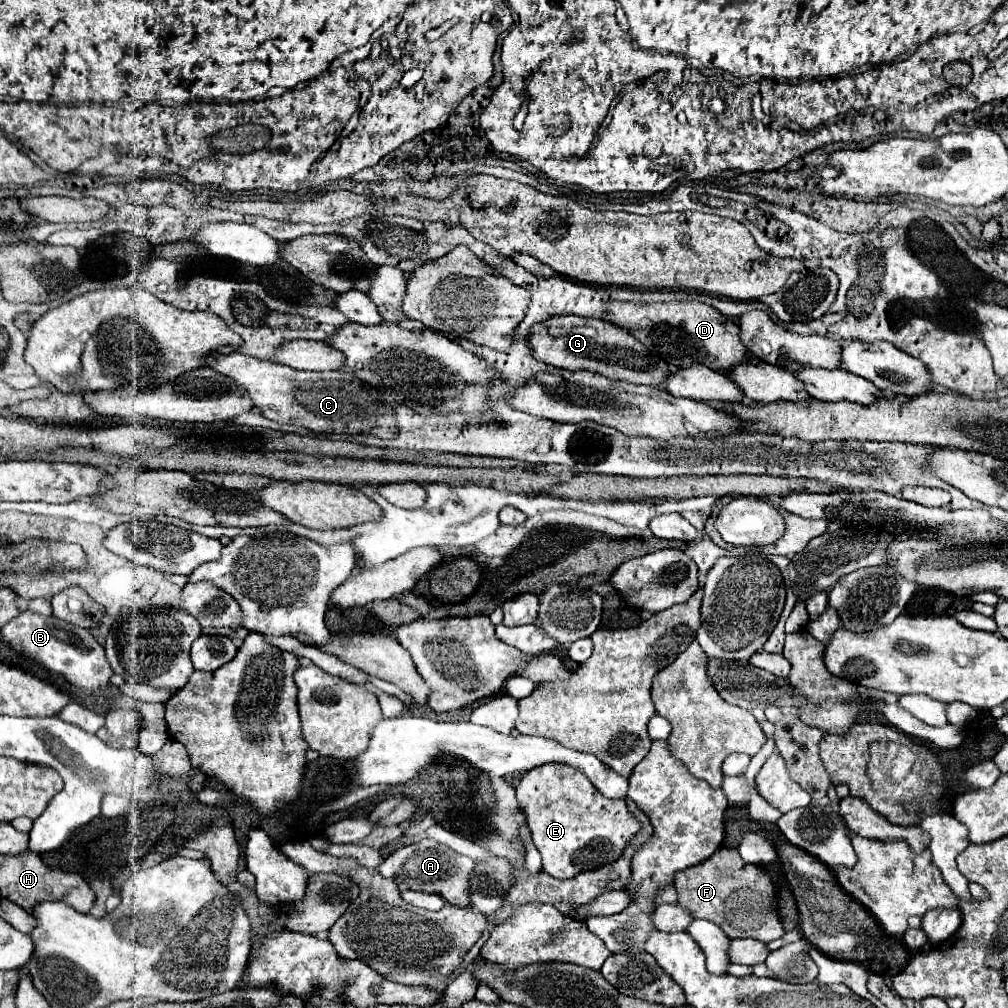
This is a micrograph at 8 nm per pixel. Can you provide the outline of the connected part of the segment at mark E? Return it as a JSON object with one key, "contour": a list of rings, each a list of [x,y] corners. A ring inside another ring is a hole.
{"contour":[[[547,763],[527,771],[515,791],[517,791],[519,805],[523,807],[523,813],[527,817],[527,825],[533,833],[533,843],[543,857],[543,871],[567,873],[567,879],[579,873],[581,863],[595,863],[595,867],[601,867],[615,861],[625,849],[627,841],[641,827],[637,819],[627,811],[627,805],[623,799],[603,797],[595,789],[595,785],[591,785],[587,775],[583,775],[581,769],[569,767],[565,763]]]}

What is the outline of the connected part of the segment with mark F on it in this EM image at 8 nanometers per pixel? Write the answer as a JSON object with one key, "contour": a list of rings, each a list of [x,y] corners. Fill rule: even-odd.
{"contour":[[[735,847],[717,849],[709,859],[683,869],[675,875],[675,889],[679,903],[695,917],[713,921],[729,939],[751,937],[763,943],[779,939],[785,931],[779,921],[775,887],[771,877],[757,865],[741,861]]]}

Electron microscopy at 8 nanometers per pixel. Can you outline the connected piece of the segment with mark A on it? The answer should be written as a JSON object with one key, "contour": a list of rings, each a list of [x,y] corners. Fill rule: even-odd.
{"contour":[[[423,839],[419,843],[407,845],[391,853],[387,859],[381,861],[381,865],[375,869],[381,877],[393,879],[397,885],[407,887],[411,891],[421,893],[433,893],[443,897],[449,905],[455,907],[473,907],[471,905],[471,875],[475,869],[475,861],[471,857],[455,853],[451,847],[437,843],[433,839]],[[457,863],[463,863],[463,867],[457,867]]]}

